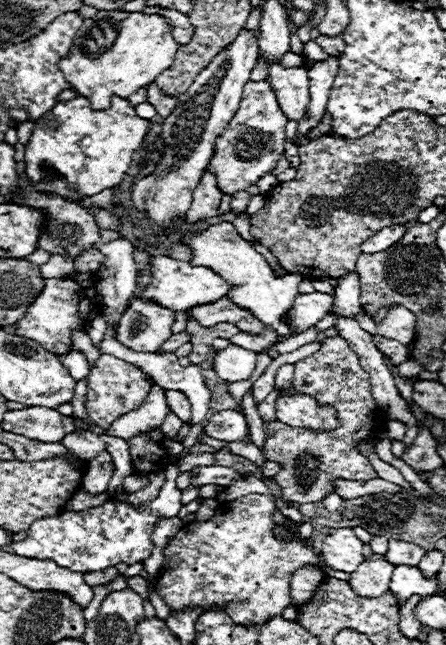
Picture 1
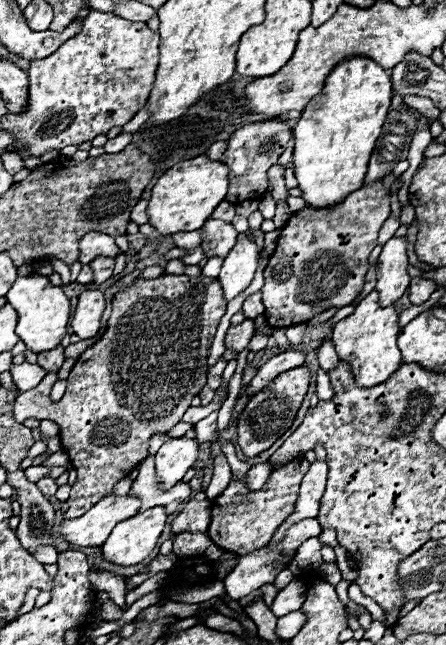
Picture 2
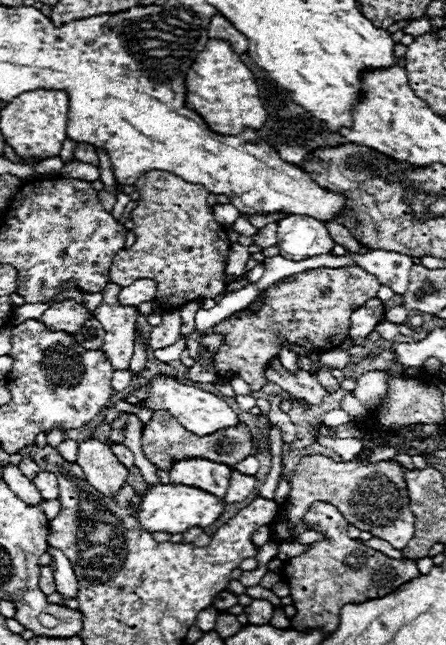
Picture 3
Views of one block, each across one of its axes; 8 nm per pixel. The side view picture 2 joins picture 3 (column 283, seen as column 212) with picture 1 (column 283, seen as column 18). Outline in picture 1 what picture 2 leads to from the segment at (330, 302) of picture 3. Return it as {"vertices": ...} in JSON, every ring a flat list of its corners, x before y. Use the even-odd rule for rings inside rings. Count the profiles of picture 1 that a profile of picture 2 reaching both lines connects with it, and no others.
{"vertices":[[280,394,276,400,276,414,288,426,312,428,320,432,334,430,338,426,338,414,328,404,318,404,314,396,306,394]]}

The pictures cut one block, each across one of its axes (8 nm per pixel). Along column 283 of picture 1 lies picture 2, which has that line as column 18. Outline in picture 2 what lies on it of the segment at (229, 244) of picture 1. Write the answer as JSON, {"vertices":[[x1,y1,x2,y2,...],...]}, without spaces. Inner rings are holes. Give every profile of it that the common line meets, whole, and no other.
{"vertices":[[30,274,24,278,16,278,16,282,12,284,12,288,6,294,8,304,12,304,12,308,18,314,18,326,16,326,16,334,24,340,24,344,34,350,36,354,46,352,56,348,66,332,66,324,70,318,70,300,66,298,66,294,62,292,60,286,52,286,48,276,42,274]]}

